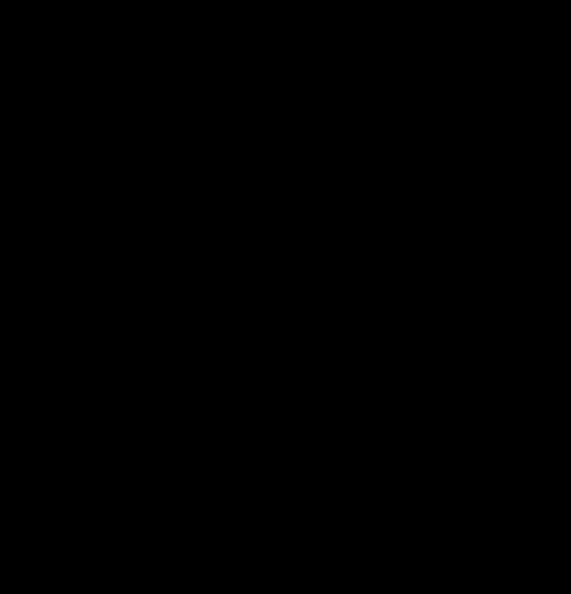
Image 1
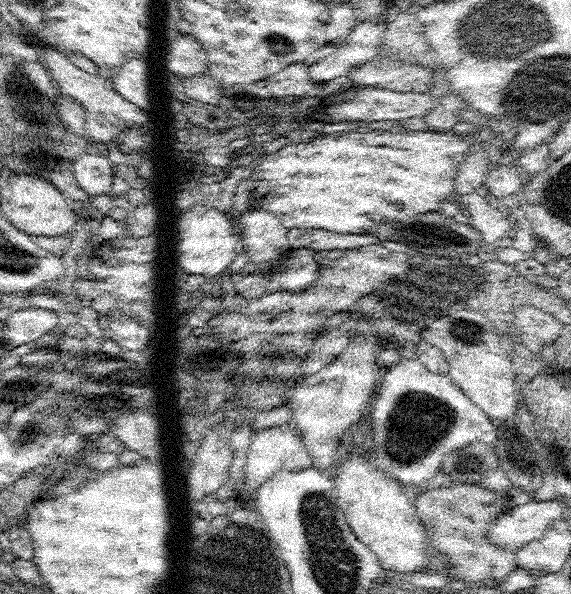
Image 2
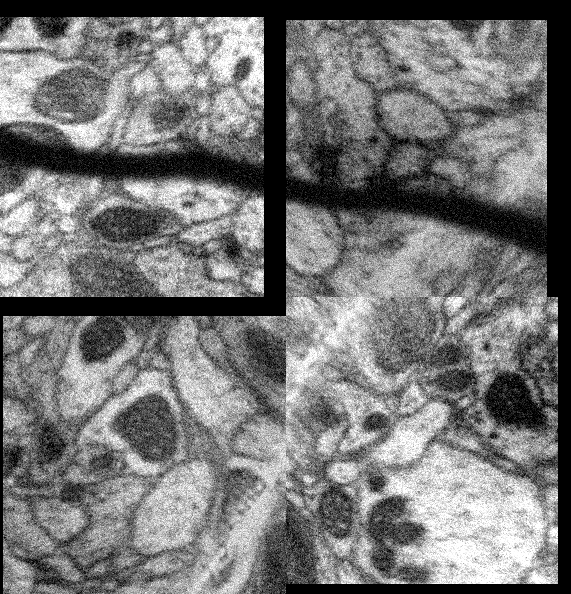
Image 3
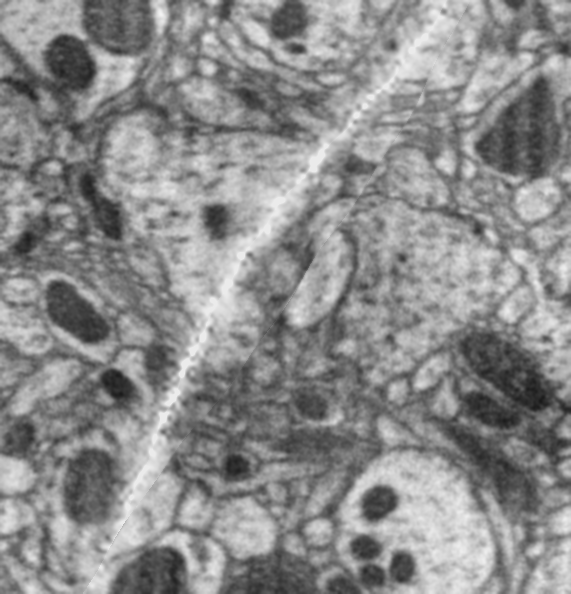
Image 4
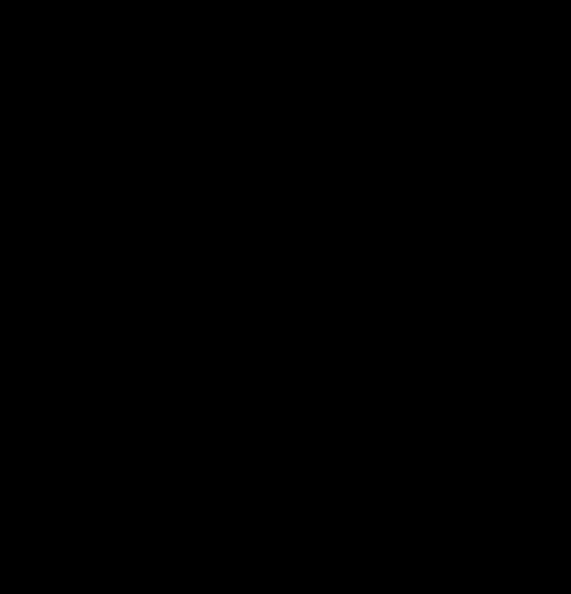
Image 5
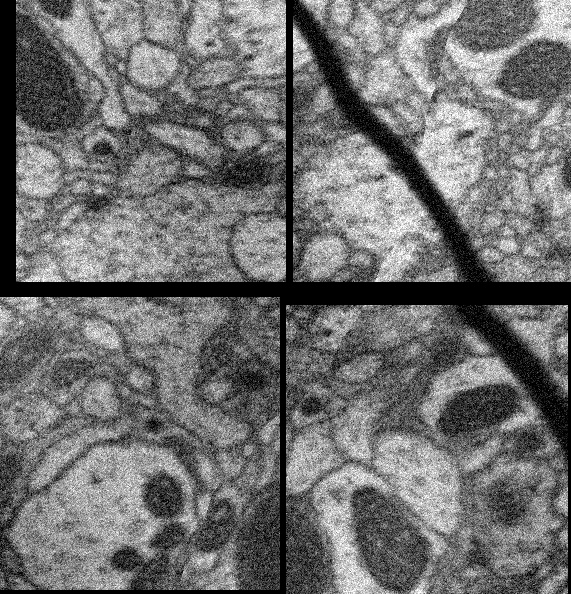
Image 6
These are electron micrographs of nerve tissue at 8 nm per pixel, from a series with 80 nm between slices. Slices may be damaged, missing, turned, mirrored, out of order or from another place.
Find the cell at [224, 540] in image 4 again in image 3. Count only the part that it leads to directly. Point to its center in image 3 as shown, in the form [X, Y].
[266, 436]

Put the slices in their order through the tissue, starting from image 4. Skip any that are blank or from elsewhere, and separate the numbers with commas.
4, 6, 2, 3

